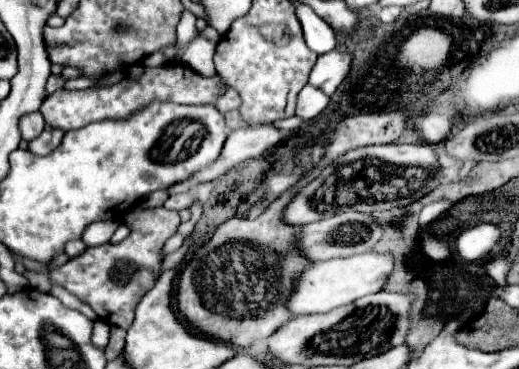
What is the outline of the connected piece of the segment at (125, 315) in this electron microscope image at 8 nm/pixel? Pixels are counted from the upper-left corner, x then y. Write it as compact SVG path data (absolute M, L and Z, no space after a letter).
M135 206L125 214L125 222L131 226L131 234L119 244L87 248L85 254L57 268L49 266L47 272L27 270L25 278L29 280L31 288L51 292L51 286L63 286L87 302L103 322L127 330L133 324L137 302L153 288L153 282L157 282L161 274L163 244L177 232L181 220L175 210L165 210L163 206L151 210Z

